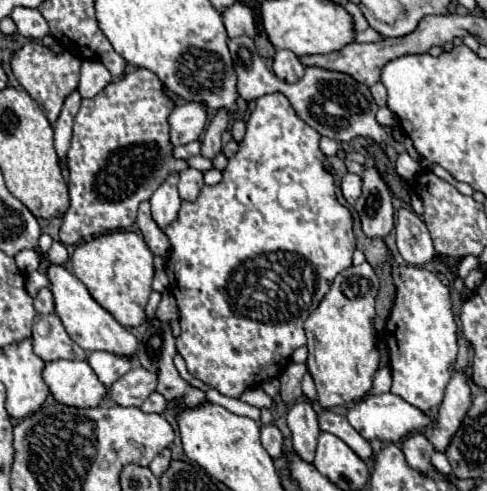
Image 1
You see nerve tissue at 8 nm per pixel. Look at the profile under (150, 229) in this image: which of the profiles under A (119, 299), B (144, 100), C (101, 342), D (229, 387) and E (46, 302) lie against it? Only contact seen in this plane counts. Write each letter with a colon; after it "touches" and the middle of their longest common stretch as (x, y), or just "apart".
A: touches (145, 242)
B: touches (137, 210)
C: apart
D: touches (169, 243)
E: apart

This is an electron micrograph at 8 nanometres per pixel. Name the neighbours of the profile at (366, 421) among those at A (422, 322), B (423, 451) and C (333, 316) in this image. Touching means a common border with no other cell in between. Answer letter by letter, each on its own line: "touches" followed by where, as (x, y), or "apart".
A: touches (409, 402)
B: touches (411, 434)
C: touches (354, 401)

